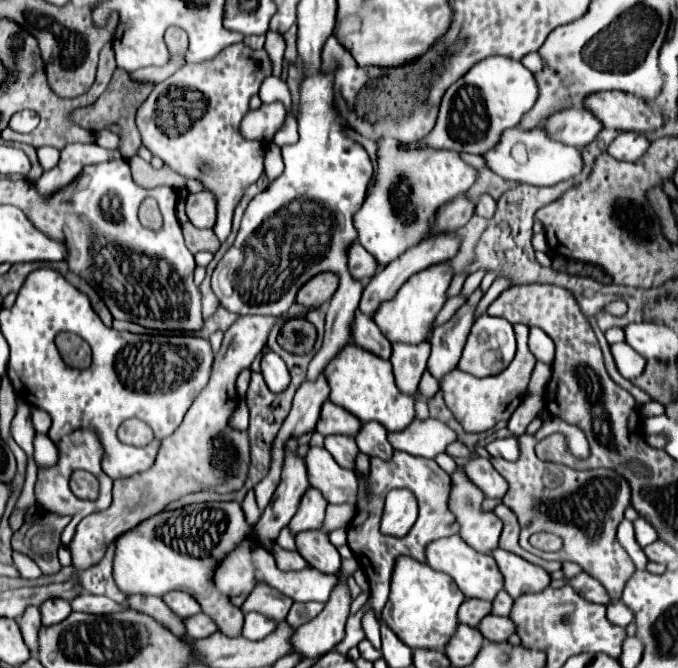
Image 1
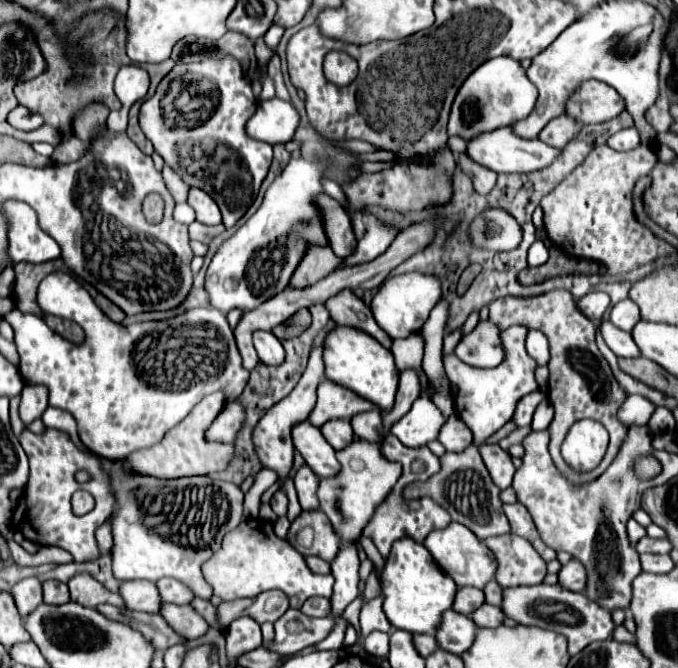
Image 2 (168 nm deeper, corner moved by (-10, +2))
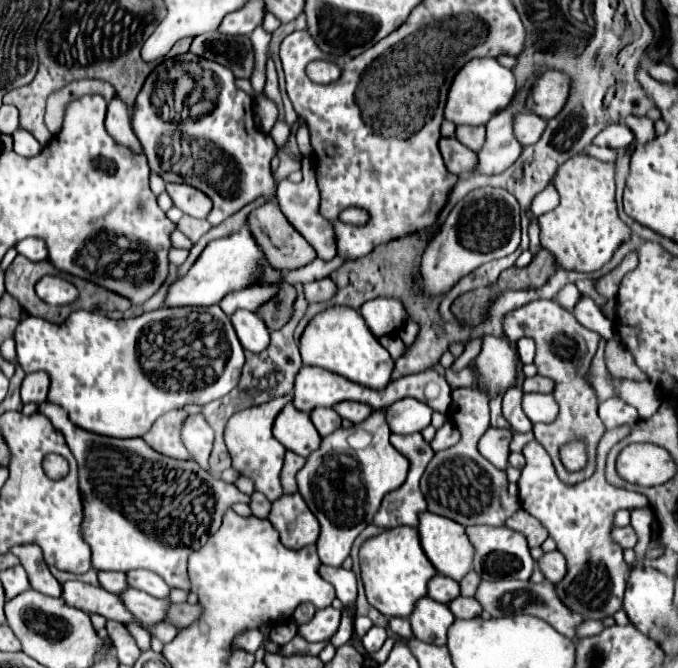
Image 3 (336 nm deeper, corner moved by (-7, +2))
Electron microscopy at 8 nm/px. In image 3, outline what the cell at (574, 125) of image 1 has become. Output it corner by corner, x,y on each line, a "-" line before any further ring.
522,112
514,120
514,134
522,142
522,146
530,146
538,142
544,130
546,130
546,120
532,112

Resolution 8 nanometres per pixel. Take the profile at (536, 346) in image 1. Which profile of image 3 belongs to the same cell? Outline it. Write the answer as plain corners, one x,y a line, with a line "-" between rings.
520,338
516,346
518,346
518,356
522,364
532,364
536,356
536,342
532,338

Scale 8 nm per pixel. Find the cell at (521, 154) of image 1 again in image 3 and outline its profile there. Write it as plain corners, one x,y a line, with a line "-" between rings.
458,126
456,138
470,150
480,152
486,142
486,130
484,130
484,126

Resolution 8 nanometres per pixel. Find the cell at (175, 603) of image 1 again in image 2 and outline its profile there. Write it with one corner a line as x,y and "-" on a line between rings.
161,578
159,582
155,582
159,596
163,602
173,602
173,604
189,604
193,594
191,590
187,590
187,586
179,584
173,578

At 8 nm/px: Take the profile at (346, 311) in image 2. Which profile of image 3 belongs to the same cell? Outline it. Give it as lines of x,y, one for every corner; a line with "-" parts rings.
322,278
316,282
304,284
304,294
306,294
306,300
310,304
312,302
328,302
330,298
334,298
338,294
338,286
330,278

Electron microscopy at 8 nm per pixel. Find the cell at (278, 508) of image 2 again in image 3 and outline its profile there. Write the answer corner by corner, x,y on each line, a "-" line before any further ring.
254,492
254,494
252,494
252,504
250,504
250,508
252,508
252,514
254,514
256,518
268,518
270,508
272,508
272,502
270,502
268,498
264,498
264,494

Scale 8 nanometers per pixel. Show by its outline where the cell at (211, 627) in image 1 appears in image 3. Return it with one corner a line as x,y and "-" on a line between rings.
128,588
124,594
120,594
120,598
124,600
126,608
144,624
158,624
168,618
170,600
152,598
150,594
144,594
136,588

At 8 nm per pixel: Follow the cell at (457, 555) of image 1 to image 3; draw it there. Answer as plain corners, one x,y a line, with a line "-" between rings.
424,512
420,514
418,532
420,544
438,574
460,582
460,578
472,570
474,546
470,544
464,526
444,516

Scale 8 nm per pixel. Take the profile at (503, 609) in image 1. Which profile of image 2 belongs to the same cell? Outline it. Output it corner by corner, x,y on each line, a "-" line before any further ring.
489,580
483,588
485,592
485,602
493,606
501,606
501,586
495,580

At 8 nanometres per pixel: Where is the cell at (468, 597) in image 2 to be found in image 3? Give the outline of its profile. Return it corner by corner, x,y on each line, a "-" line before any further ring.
438,574
428,584
428,596
436,602
448,604
448,602
452,602
452,598
460,596
460,584
452,578
446,578
446,576

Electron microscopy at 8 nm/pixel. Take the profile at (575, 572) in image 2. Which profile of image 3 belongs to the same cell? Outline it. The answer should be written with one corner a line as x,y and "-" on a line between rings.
558,550
556,552
550,552
550,554
544,554
538,564
540,564
540,570
544,572
546,580
550,580
552,584
562,582
564,580
564,574
568,572
566,558

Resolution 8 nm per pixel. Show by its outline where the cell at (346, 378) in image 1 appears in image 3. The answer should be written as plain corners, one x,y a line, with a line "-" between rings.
346,306
328,308
312,318
300,338
300,354
306,366
324,368
372,390
384,390
390,384
394,370
392,356
372,336
362,314

